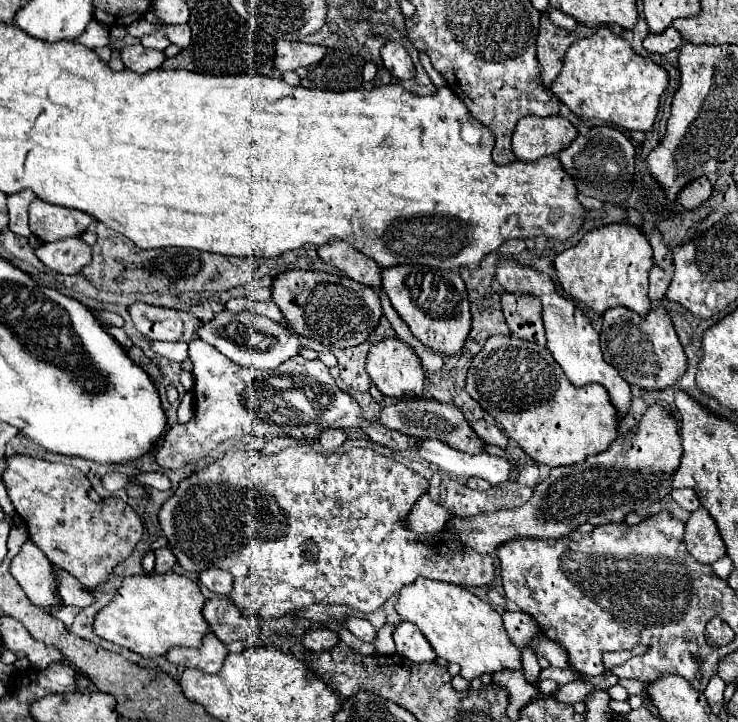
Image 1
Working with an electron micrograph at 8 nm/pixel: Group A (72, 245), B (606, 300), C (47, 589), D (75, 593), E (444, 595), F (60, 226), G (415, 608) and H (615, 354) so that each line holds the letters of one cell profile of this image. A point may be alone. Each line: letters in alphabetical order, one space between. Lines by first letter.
A
B
C
D
E G
F
H

